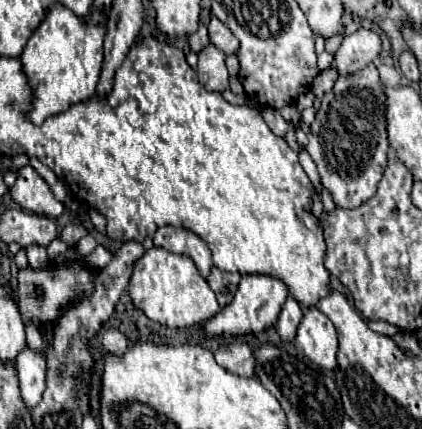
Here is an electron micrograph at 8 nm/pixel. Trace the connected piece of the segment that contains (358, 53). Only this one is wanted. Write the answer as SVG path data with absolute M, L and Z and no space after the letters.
M358 29L356 33L342 39L342 45L334 57L334 67L340 71L340 75L354 73L372 63L380 55L380 51L380 37L370 29Z

